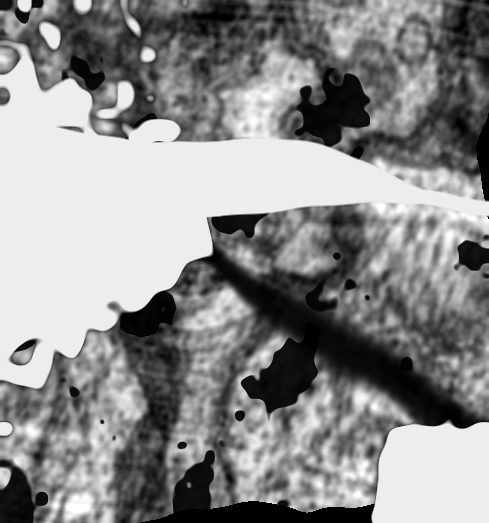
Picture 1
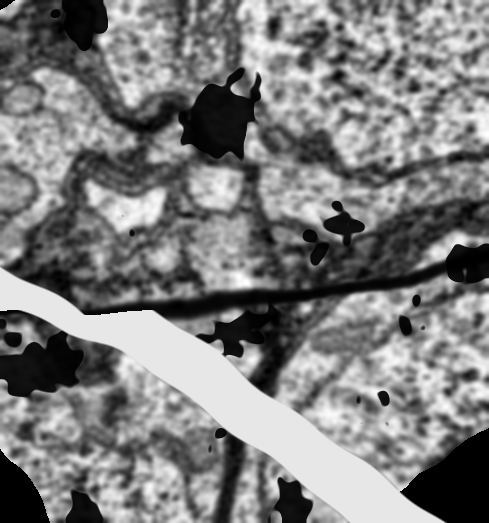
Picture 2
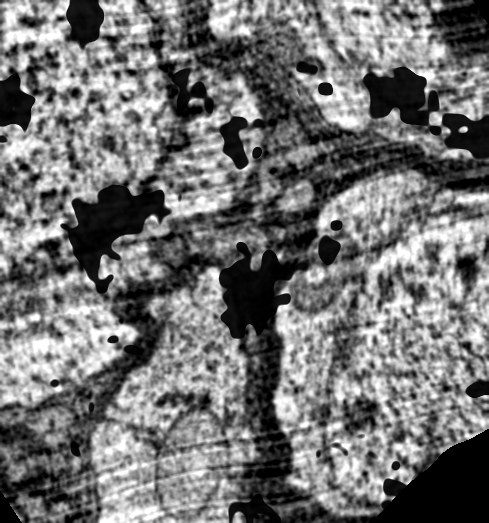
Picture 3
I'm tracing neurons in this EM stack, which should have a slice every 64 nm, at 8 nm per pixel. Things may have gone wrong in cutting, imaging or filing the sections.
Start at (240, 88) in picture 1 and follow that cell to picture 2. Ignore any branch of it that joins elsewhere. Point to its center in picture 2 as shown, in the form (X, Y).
(126, 214)

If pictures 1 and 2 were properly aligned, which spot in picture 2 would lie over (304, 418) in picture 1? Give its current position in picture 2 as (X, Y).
(430, 84)

